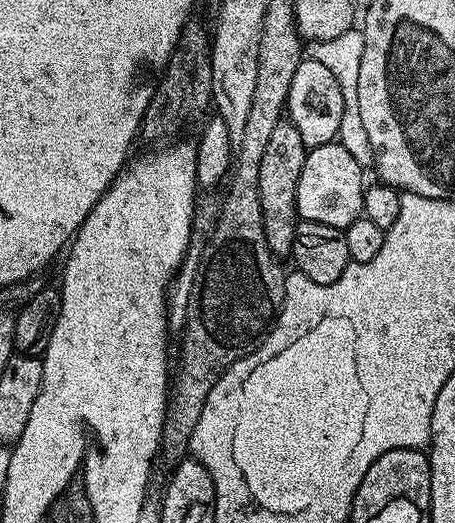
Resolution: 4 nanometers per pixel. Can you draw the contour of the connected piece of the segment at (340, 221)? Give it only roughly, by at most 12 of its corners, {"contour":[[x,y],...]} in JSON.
{"contour":[[336,140],[306,152],[298,218],[344,231],[362,216],[363,166]]}

